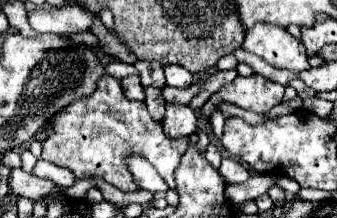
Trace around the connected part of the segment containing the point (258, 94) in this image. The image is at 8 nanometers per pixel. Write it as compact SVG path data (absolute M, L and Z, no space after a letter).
M253 74L247 78L237 76L233 82L225 84L201 106L201 116L209 120L211 114L219 110L221 102L229 102L253 112L269 112L275 104L283 100L283 90L285 88L281 84L271 82L261 74Z

